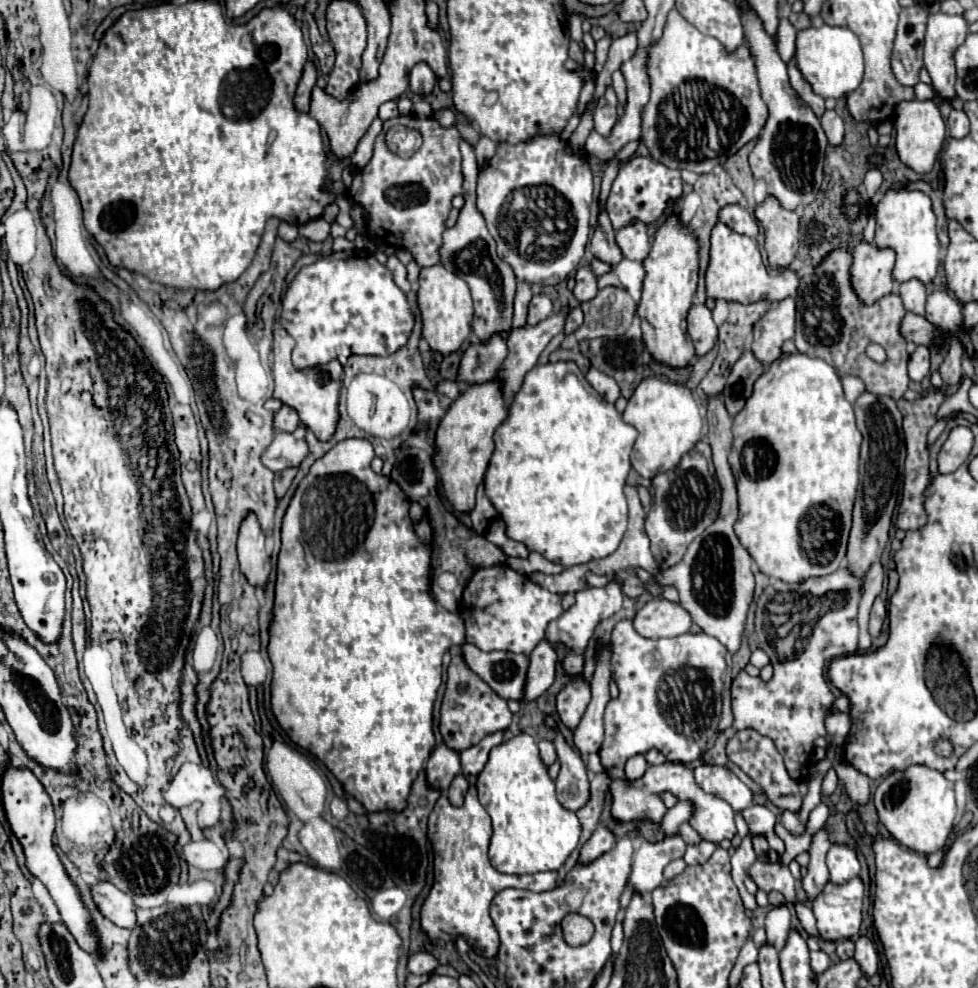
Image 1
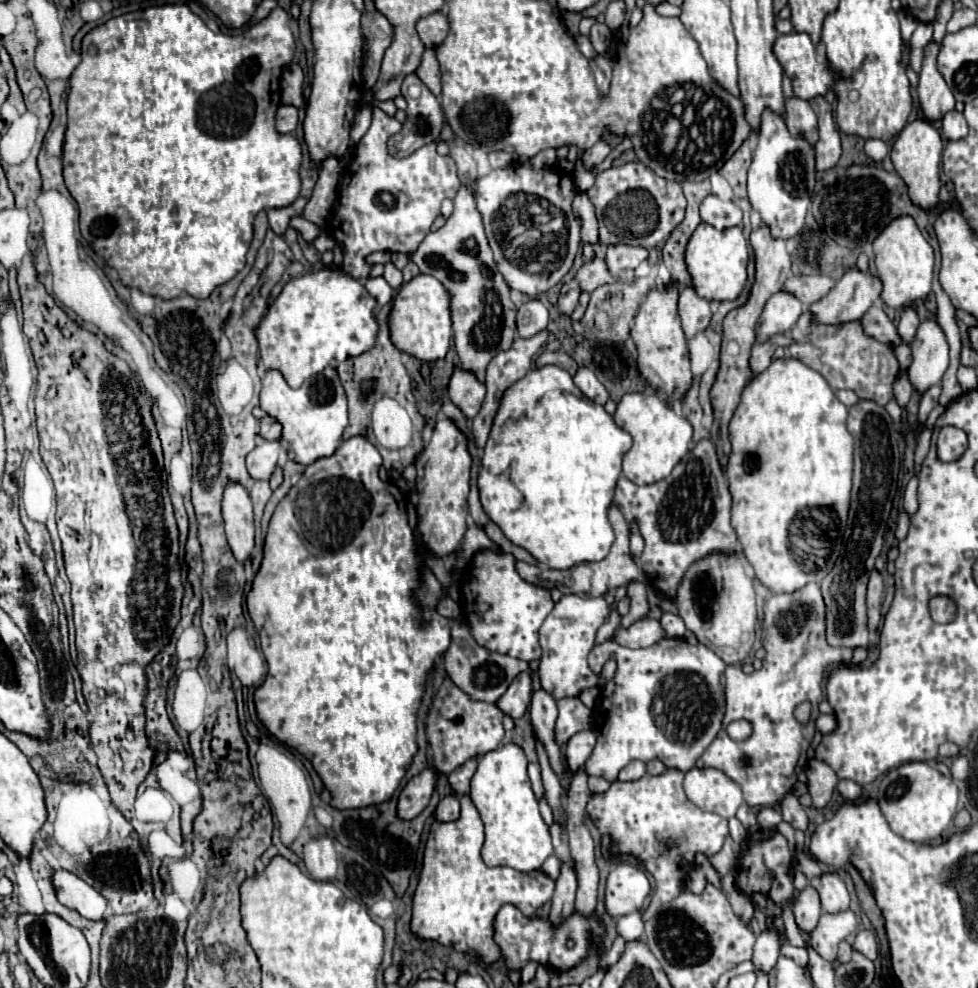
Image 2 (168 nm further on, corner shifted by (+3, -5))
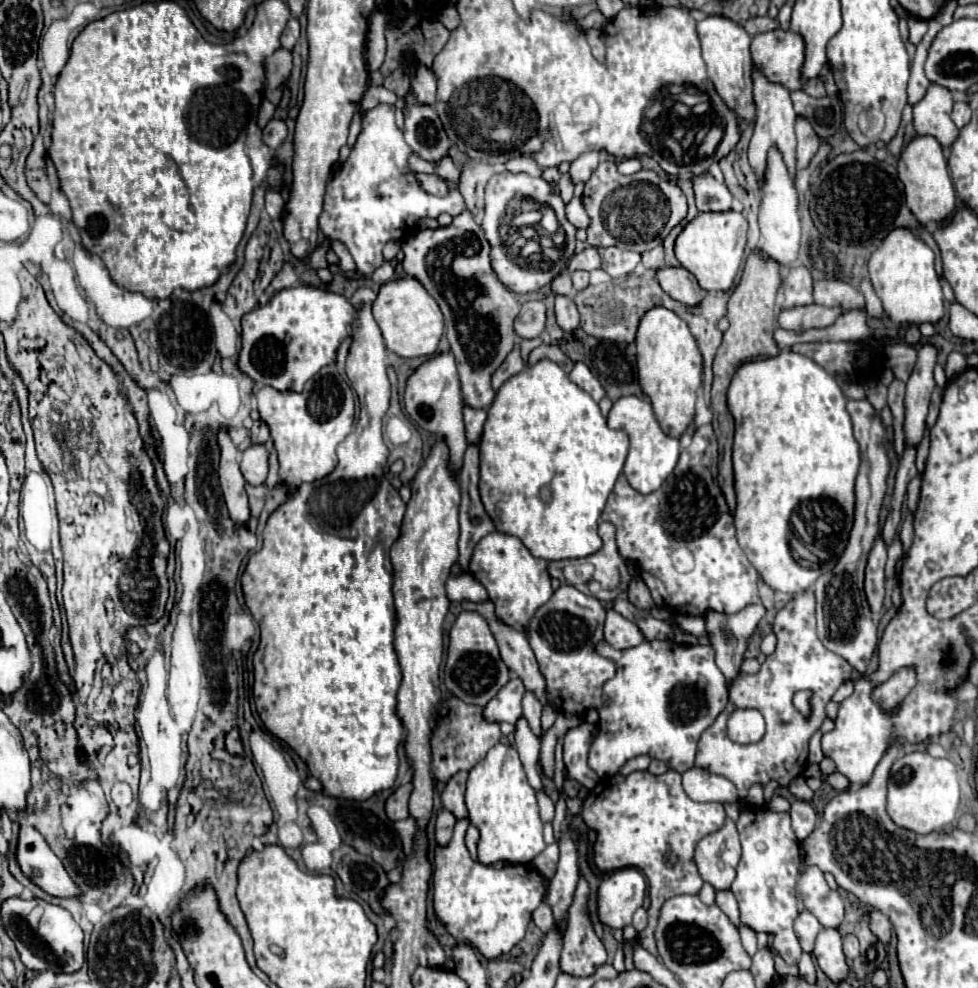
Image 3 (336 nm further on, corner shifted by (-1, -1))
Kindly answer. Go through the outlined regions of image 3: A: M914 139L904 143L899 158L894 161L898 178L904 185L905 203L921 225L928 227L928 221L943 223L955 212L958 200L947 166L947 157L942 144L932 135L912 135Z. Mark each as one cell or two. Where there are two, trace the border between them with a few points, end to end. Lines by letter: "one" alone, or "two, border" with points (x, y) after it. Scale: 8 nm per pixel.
A: one

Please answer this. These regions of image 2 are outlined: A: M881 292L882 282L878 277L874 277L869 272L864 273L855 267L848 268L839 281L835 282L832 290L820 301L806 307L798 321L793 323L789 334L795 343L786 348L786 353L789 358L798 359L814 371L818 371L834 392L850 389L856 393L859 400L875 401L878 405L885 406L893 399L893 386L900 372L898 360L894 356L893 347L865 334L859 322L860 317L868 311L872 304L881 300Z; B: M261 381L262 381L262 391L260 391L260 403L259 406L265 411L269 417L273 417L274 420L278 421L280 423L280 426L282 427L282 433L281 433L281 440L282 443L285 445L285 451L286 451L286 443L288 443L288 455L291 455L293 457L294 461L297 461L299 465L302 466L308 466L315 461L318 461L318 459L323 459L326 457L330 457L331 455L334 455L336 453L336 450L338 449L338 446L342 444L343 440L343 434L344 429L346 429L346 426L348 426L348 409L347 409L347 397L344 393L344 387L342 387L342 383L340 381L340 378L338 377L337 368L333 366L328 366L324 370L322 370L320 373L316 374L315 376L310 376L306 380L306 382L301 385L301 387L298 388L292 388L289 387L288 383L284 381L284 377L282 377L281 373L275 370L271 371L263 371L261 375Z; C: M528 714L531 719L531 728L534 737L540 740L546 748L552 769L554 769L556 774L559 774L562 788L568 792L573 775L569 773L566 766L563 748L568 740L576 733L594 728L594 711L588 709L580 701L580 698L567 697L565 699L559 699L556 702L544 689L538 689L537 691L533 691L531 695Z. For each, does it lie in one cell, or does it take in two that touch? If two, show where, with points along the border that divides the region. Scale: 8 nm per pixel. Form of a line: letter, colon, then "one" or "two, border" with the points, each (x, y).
A: two, border (805, 309), (817, 321), (826, 324), (836, 325), (851, 320), (858, 321)
B: one
C: two, border (557, 702), (556, 708), (558, 712), (553, 727), (553, 736), (563, 747)

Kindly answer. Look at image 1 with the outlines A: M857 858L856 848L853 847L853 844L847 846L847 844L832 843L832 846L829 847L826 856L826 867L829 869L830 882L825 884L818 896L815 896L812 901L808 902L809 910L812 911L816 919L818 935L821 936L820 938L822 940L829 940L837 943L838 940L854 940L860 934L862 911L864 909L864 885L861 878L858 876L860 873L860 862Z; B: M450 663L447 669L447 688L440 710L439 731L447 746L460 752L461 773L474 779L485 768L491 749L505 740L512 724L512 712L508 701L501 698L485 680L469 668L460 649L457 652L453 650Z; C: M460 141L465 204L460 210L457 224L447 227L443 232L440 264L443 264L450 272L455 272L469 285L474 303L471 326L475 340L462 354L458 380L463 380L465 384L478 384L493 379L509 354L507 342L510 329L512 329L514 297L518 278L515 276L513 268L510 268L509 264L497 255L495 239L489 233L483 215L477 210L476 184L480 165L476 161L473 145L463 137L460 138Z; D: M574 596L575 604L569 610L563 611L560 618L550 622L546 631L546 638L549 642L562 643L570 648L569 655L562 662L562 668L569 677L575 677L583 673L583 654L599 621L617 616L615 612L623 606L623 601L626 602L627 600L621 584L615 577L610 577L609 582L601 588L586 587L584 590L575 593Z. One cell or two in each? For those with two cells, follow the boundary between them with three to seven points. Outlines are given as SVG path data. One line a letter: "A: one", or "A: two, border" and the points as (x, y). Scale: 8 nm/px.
A: two, border (857, 876), (854, 875), (844, 883), (830, 882)
B: two, border (506, 732), (499, 730), (489, 733), (460, 752)
C: two, border (509, 331), (501, 330), (485, 338), (475, 340)
D: one

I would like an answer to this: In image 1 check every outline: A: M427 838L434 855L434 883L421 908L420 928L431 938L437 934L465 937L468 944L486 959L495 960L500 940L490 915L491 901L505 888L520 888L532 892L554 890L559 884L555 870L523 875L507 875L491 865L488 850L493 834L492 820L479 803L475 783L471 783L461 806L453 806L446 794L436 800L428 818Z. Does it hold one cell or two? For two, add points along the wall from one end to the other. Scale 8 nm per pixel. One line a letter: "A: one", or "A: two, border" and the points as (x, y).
A: one

